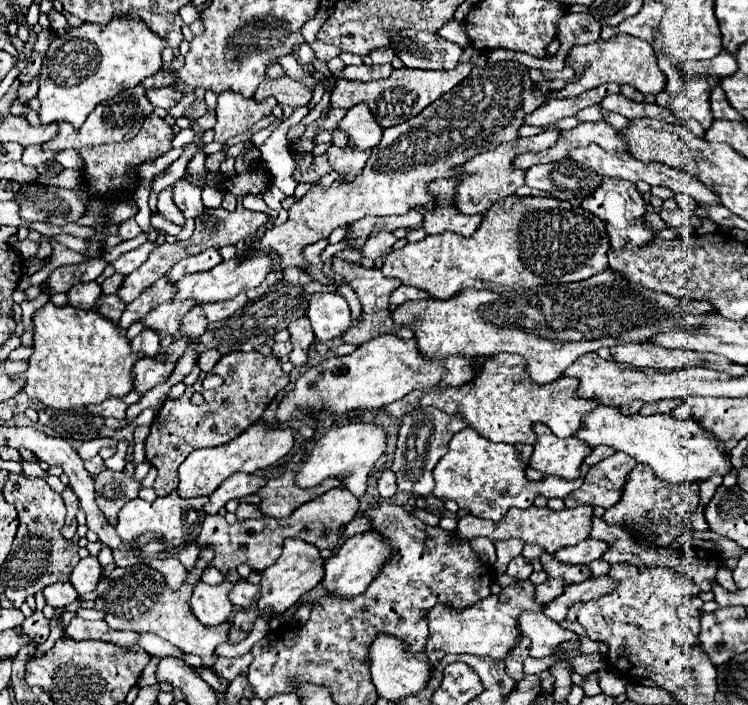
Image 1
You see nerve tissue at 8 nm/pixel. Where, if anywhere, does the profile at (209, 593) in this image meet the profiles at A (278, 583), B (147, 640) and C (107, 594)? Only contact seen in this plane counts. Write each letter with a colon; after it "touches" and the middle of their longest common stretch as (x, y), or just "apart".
A: apart
B: apart
C: touches (195, 614)

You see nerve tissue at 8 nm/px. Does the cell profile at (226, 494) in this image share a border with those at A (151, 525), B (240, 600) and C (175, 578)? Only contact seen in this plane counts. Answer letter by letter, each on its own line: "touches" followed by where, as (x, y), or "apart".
A: touches (204, 505)
B: apart
C: apart

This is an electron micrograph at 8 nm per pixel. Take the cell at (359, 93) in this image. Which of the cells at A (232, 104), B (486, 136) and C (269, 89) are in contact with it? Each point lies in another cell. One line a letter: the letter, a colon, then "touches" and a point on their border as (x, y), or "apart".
A: apart
B: touches (430, 103)
C: apart

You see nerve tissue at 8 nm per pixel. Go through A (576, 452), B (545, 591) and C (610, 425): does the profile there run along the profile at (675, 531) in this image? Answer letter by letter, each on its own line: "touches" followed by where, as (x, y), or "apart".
A: apart
B: apart
C: touches (663, 479)

